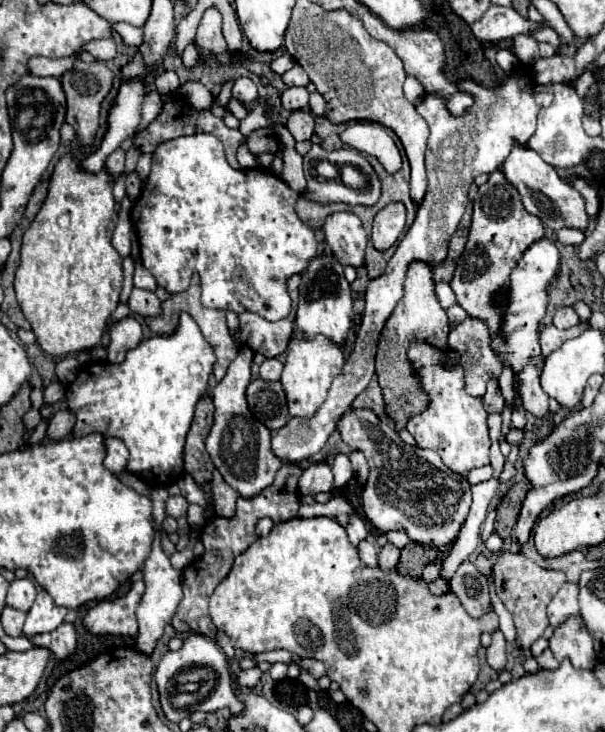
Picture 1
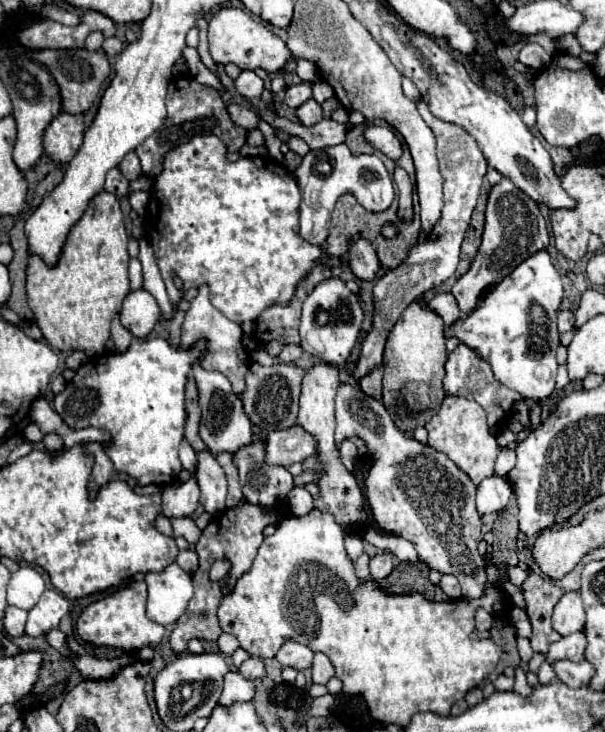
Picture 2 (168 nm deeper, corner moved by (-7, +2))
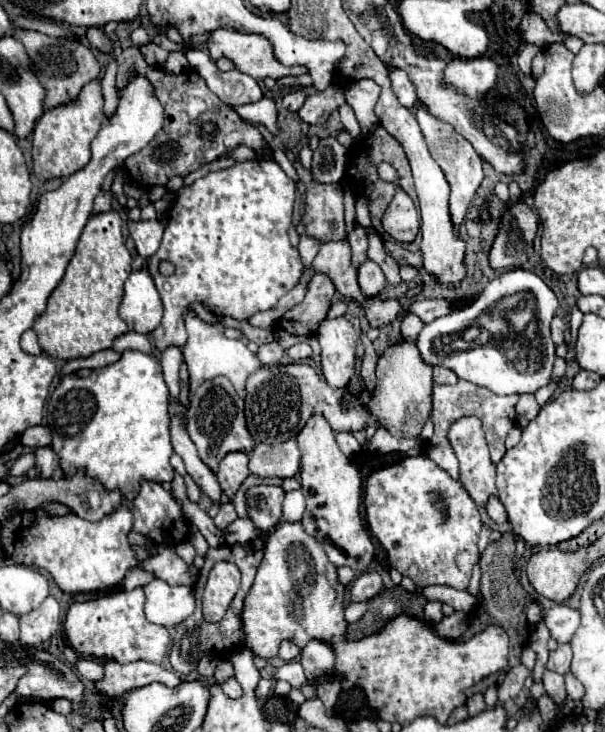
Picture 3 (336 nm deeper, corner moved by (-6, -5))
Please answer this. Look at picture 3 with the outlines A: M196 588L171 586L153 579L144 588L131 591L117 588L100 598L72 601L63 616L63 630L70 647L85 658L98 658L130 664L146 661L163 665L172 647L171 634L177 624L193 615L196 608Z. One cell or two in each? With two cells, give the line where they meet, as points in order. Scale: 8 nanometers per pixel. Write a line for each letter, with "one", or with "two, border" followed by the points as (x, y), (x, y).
A: two, border (144, 588), (144, 615), (151, 622), (171, 630)

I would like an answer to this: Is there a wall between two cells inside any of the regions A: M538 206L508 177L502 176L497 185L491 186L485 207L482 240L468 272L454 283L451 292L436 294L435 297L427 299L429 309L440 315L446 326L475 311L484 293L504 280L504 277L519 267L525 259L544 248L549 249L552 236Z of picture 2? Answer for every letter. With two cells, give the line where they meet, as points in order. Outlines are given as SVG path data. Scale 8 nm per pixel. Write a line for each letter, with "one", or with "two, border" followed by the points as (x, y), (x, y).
A: two, border (451, 292), (456, 300), (459, 311), (463, 315)

